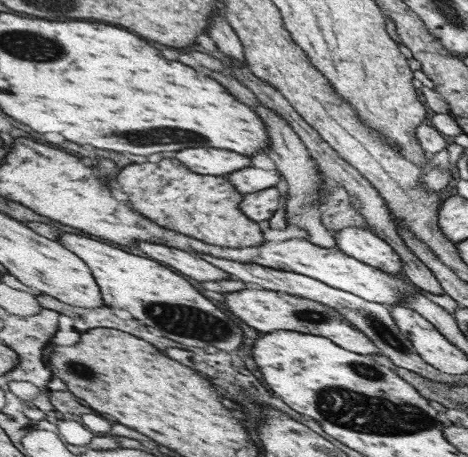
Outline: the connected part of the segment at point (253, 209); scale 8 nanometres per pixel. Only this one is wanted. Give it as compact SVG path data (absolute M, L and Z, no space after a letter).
M271 187L259 193L249 193L243 195L241 201L241 211L251 219L251 221L267 221L277 211L279 204L284 200L281 187Z

